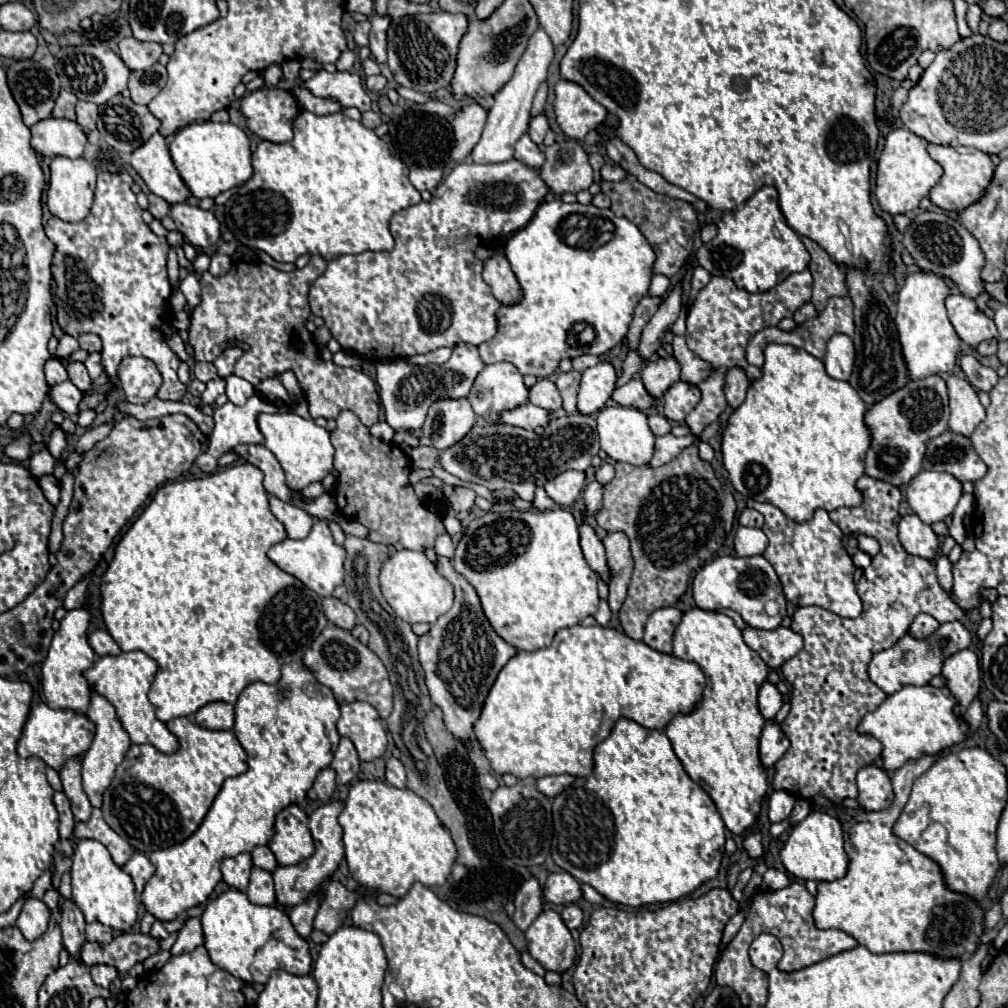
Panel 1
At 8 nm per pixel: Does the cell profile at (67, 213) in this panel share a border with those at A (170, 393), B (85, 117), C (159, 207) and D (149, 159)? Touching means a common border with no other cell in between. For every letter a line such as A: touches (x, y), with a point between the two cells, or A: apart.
A: touches (91, 203)
B: apart
C: apart
D: apart

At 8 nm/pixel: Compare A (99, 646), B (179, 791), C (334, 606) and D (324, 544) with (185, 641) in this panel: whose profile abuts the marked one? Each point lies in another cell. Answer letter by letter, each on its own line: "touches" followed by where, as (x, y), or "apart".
A: touches (113, 640)
B: touches (179, 716)
C: touches (323, 610)
D: touches (289, 573)

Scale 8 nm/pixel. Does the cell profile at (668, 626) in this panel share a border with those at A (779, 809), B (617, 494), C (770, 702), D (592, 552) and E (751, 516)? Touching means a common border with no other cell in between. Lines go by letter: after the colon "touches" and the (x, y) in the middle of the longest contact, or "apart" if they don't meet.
A: apart
B: touches (651, 613)
C: apart
D: apart
E: apart

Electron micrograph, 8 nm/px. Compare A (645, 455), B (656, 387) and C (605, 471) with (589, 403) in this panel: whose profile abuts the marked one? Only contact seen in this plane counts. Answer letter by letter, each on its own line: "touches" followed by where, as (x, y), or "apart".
A: touches (601, 407)
B: apart
C: apart

